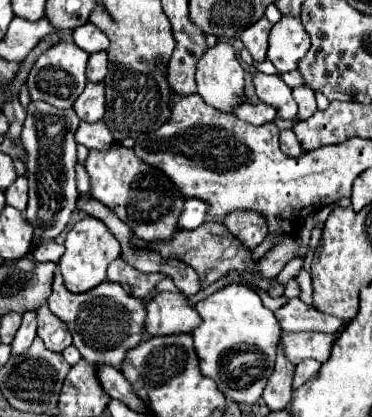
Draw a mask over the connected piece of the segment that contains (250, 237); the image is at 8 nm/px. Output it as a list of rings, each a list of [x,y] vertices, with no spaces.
[[[253,211],[229,213],[225,217],[225,227],[249,251],[253,251],[257,245],[261,245],[263,239],[267,237],[267,223],[263,221],[263,217],[259,217],[259,213],[253,213]]]

